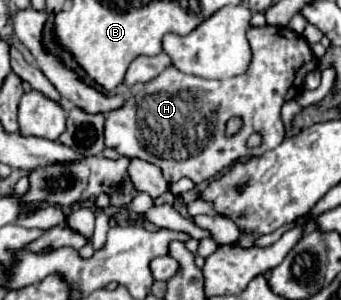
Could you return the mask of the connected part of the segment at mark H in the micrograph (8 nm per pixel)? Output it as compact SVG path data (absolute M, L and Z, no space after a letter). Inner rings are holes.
M268 24L250 28L248 42L252 48L252 62L240 76L206 80L184 74L170 64L170 68L156 80L150 80L150 84L134 84L126 104L114 112L106 112L106 148L114 148L120 156L140 158L158 166L170 184L184 176L202 184L238 160L260 156L276 148L286 138L280 110L288 100L302 94L304 78L318 68L318 58L312 54L304 36L284 26ZM232 118L240 118L242 128L226 136L226 124ZM252 132L262 134L262 146L246 146L246 138Z

